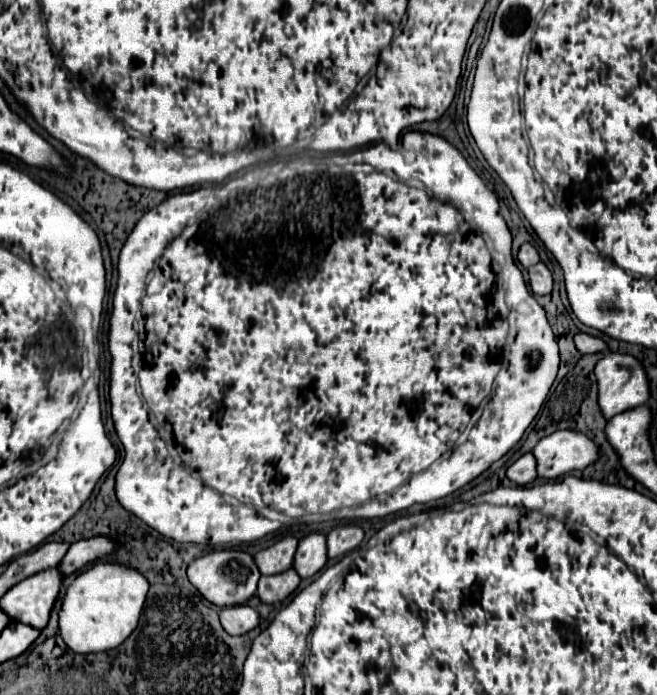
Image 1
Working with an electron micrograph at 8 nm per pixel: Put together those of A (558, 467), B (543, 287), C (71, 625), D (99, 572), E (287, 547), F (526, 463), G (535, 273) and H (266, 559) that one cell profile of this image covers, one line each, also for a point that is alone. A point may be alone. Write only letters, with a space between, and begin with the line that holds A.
A
B G
C D
E H
F

